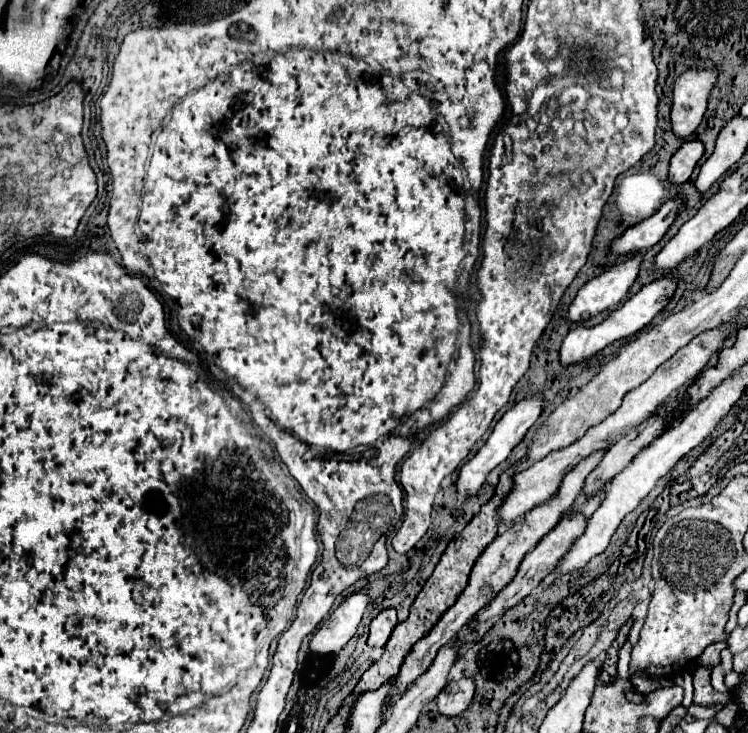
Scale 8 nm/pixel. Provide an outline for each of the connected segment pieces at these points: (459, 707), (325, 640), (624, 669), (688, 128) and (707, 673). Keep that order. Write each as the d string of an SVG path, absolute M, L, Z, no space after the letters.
M461 678L457 682L447 684L437 696L439 712L445 714L445 716L461 714L471 704L473 692L475 692L475 684L473 684L471 678Z
M355 592L343 600L343 604L321 624L319 632L311 640L313 654L337 654L357 632L361 616L369 596Z
M628 640L625 642L619 651L619 659L617 662L618 677L622 680L627 680L630 677L629 662L631 658L633 646L629 644Z
M687 70L673 84L671 124L679 138L687 138L701 124L707 110L707 100L717 84L715 70Z
M701 666L693 672L693 686L695 704L725 704L731 700L729 694L721 694L711 686L711 666Z

